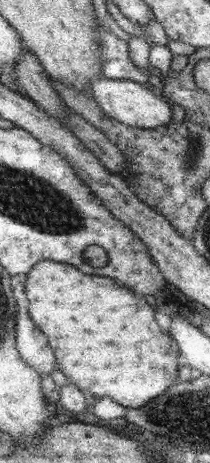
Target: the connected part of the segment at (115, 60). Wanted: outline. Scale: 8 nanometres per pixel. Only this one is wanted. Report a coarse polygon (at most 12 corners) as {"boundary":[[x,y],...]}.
{"boundary":[[101,26],[103,77],[148,85],[127,41]]}

